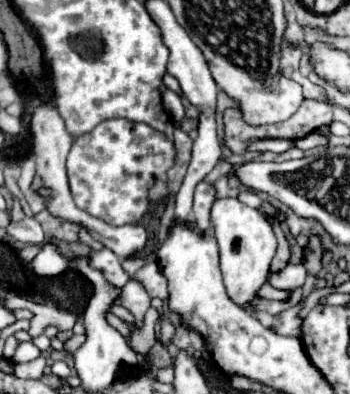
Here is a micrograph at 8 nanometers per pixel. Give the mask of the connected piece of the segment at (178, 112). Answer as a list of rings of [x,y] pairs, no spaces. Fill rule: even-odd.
[[[166,89],[166,91],[162,93],[162,105],[164,105],[166,113],[170,115],[170,119],[172,119],[174,123],[178,123],[178,121],[184,119],[184,105],[182,105],[182,99],[180,99],[174,91]]]

